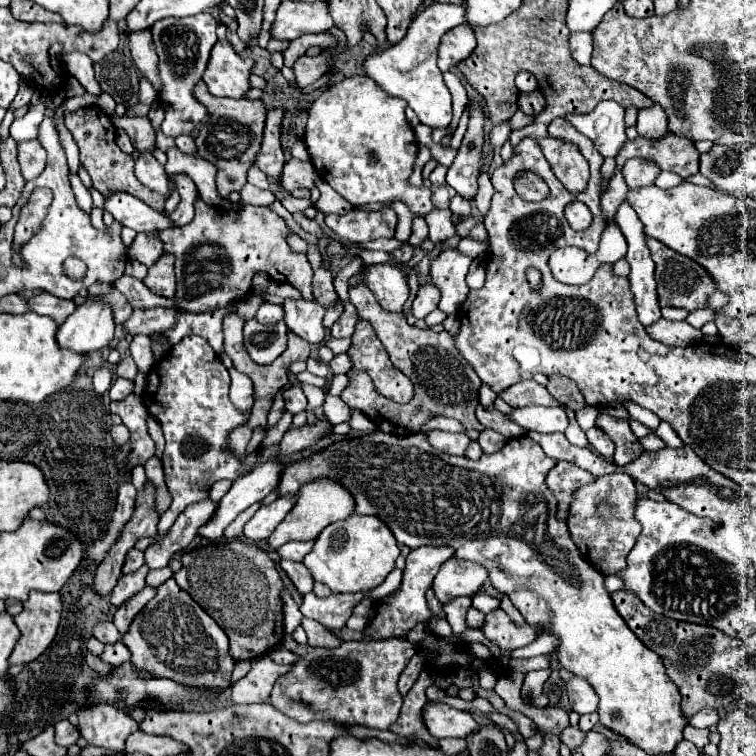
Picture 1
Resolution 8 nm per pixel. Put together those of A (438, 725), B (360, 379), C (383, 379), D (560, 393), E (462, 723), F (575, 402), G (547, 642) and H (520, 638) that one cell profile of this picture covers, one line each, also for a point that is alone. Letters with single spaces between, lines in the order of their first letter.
A E
B
C
D F
G
H

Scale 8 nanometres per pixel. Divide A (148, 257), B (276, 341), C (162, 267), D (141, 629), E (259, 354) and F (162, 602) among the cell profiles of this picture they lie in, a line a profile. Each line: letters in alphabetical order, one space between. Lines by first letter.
A
B E
C
D F

